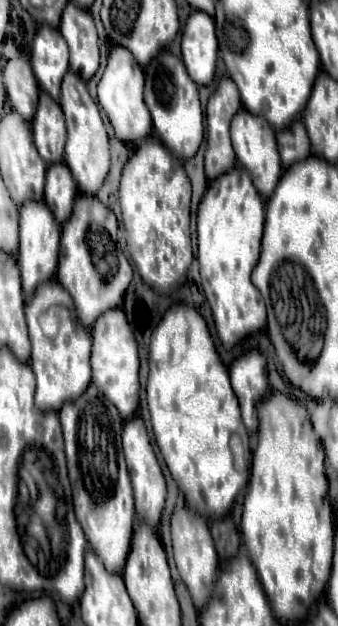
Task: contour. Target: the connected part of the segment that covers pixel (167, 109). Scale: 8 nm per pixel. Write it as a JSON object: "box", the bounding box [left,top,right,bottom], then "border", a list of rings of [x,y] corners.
{"box":[144,49,204,159],"border":[[[162,49],[148,63],[144,73],[146,73],[144,99],[152,115],[152,123],[154,123],[154,131],[158,139],[162,139],[162,143],[166,143],[166,147],[174,151],[174,155],[178,155],[180,159],[194,157],[202,143],[202,135],[204,135],[204,123],[202,123],[204,117],[202,117],[198,85],[190,79],[182,59],[176,57],[168,49]]]}

